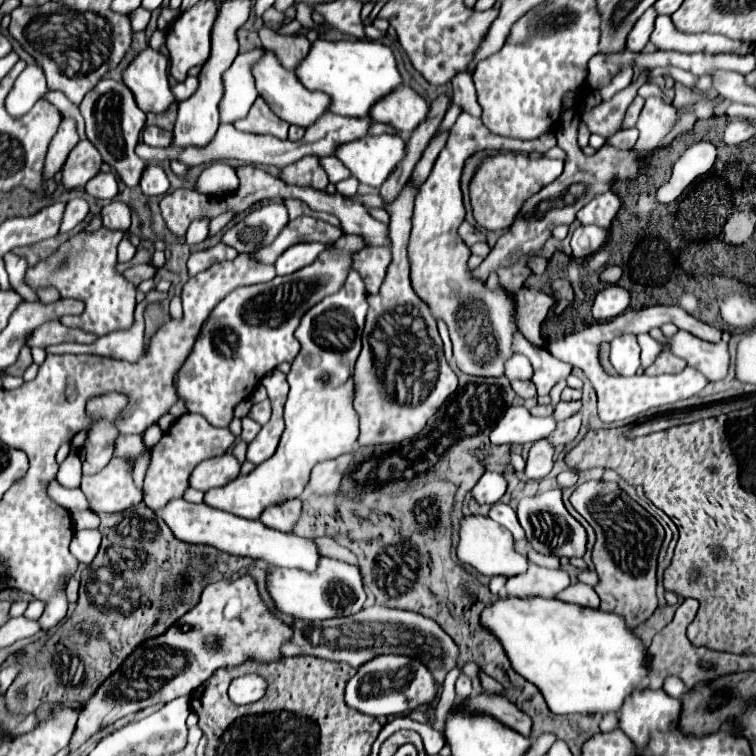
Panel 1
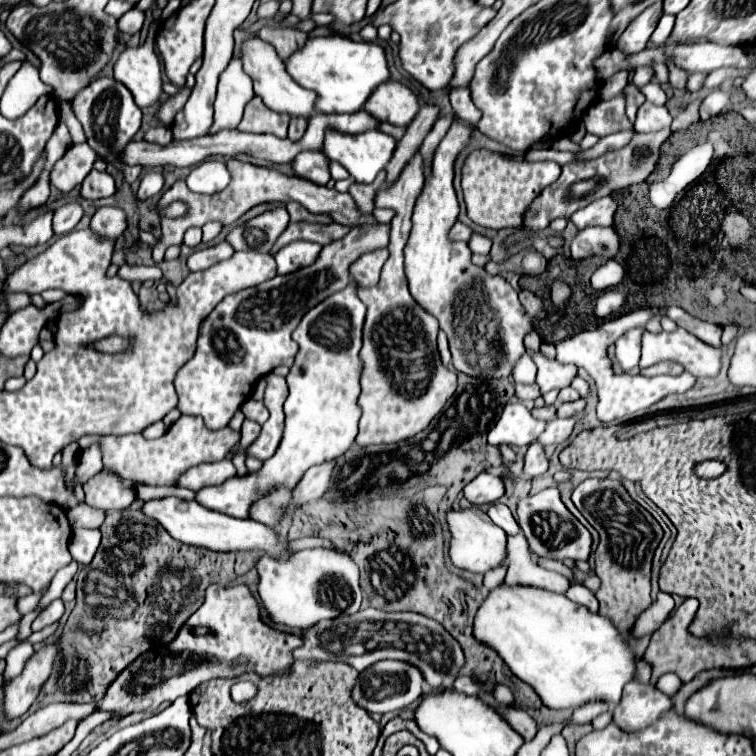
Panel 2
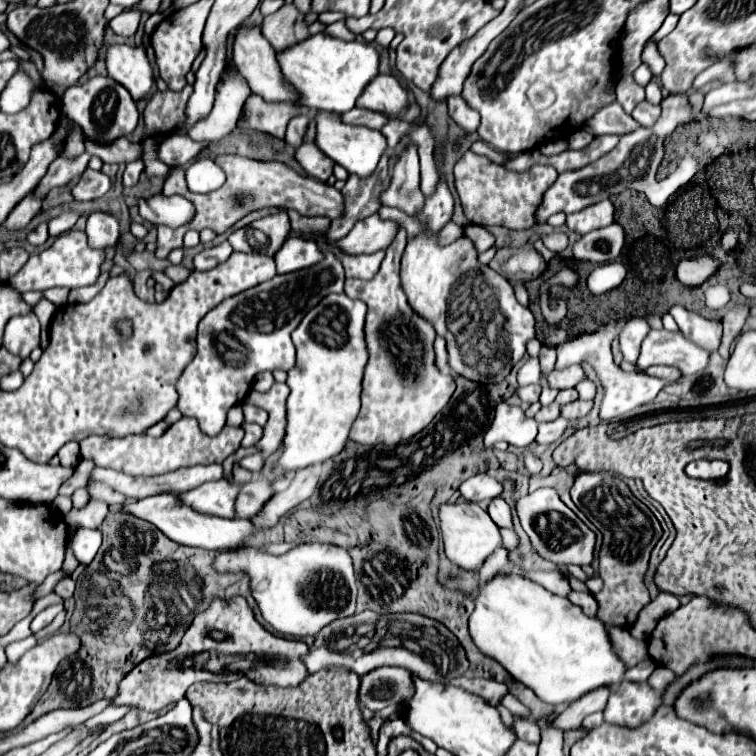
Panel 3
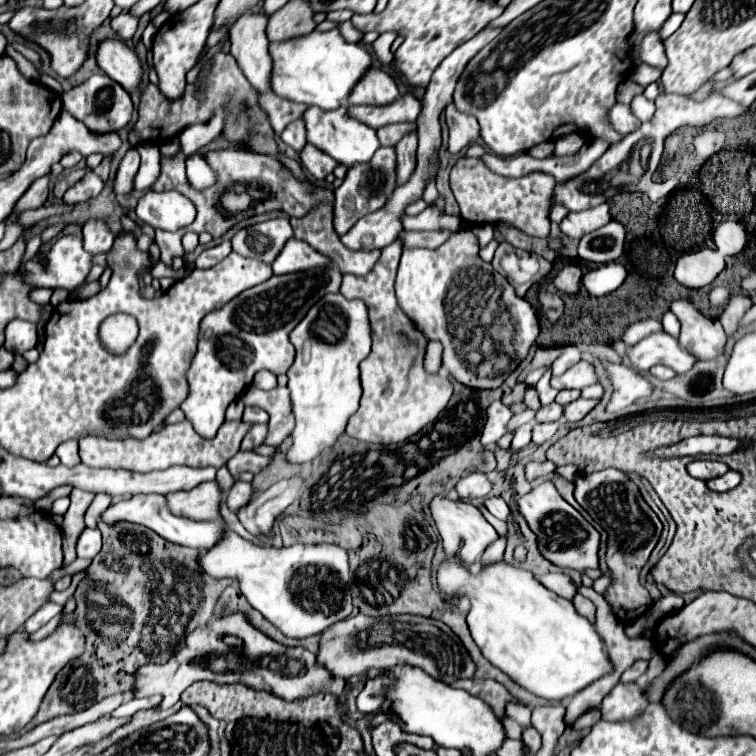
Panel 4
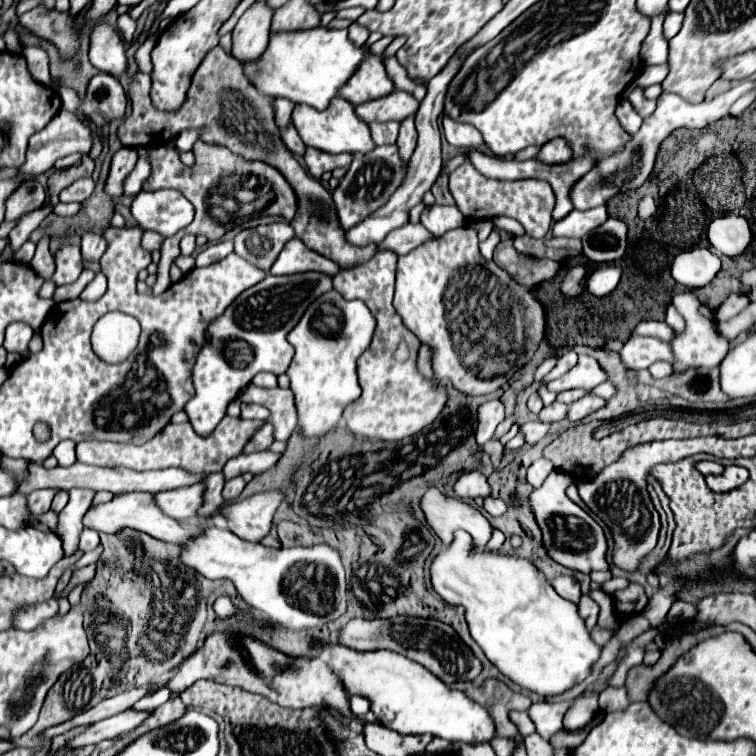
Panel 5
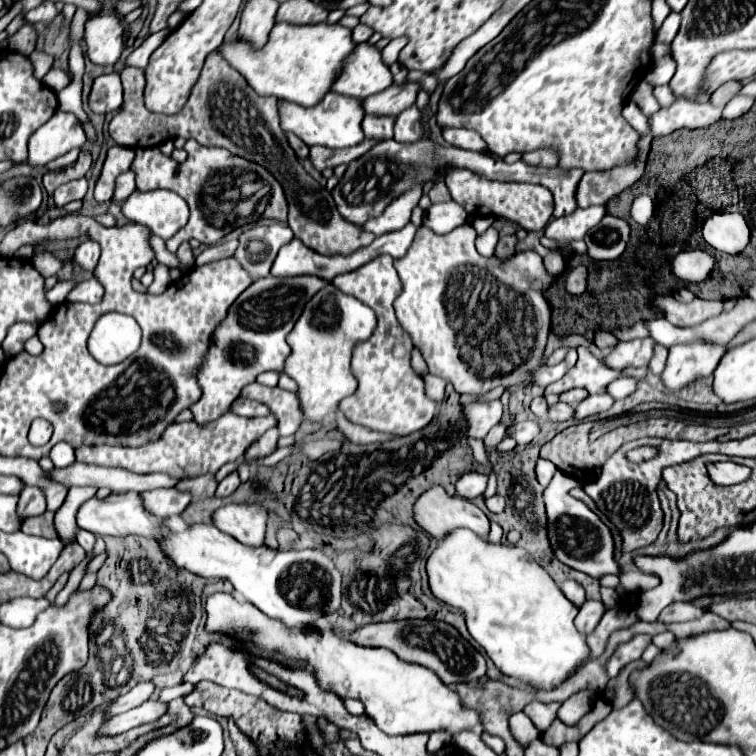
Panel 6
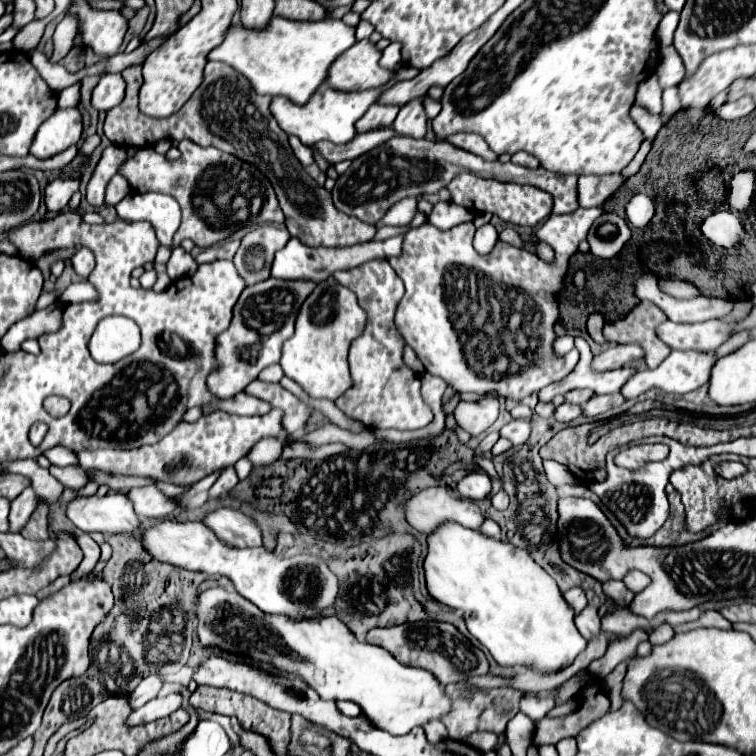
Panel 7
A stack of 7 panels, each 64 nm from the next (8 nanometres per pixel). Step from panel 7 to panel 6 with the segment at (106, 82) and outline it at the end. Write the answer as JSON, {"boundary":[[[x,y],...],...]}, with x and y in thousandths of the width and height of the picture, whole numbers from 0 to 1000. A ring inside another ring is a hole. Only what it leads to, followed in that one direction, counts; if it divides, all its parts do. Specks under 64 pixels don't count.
{"boundary":[[[153,95],[135,98],[124,106],[119,122],[119,146],[127,151],[156,148],[161,138],[161,108]]]}

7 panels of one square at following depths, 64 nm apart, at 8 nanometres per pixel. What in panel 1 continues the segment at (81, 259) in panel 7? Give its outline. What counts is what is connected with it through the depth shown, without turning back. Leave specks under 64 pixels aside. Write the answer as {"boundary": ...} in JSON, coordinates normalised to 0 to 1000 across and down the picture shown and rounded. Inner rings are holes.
{"boundary":[[[146,267],[143,272],[138,272],[132,278],[132,288],[135,288],[135,299],[143,304],[161,304],[167,307],[172,302],[172,275],[164,267]]]}

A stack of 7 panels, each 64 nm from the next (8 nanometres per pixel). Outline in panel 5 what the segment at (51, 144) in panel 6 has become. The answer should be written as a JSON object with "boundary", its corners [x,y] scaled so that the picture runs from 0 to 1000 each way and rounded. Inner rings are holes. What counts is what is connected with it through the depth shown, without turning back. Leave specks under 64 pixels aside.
{"boundary":[[[79,146],[58,172],[48,175],[37,188],[34,214],[26,222],[32,230],[58,230],[77,209],[106,201],[116,204],[122,196],[119,172],[93,148]]]}

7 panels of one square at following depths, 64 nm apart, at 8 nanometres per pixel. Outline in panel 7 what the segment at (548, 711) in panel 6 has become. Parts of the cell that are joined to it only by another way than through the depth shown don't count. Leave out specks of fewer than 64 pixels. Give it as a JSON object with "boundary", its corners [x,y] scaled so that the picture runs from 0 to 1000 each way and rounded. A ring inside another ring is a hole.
{"boundary":[[[693,915],[688,923],[688,939],[704,950],[704,952],[714,952],[725,944],[725,939],[733,937],[733,926],[730,923],[712,923],[704,915]]]}

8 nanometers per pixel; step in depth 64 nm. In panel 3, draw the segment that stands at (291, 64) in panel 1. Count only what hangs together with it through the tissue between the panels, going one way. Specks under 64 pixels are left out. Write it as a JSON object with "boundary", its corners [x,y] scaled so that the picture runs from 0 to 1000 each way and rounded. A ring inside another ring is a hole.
{"boundary":[[[376,5],[368,16],[349,24],[347,45],[354,50],[362,66],[376,66],[410,48],[402,21],[405,19],[397,16],[389,5]]]}

